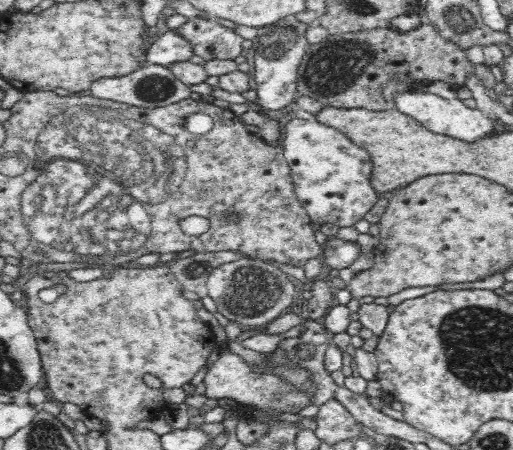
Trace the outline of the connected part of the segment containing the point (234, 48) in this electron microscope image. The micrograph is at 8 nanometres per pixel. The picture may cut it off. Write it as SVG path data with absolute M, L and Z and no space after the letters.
M201 16L189 18L187 23L178 28L173 27L173 30L192 43L194 54L203 57L205 61L235 60L243 49L244 37L235 29L223 27L221 22Z

